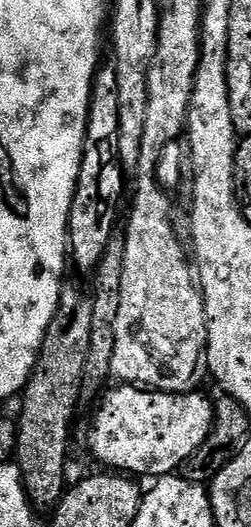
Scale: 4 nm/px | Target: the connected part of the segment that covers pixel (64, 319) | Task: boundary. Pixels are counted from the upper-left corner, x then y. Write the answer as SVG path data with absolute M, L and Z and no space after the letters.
M63 285L60 292L60 304L52 316L52 324L48 324L48 332L44 336L44 344L38 353L38 359L26 389L20 395L22 415L17 415L18 449L16 465L22 473L22 483L26 485L26 494L35 507L57 506L62 495L68 489L66 482L66 457L70 454L70 425L74 422L74 413L78 410L78 402L82 398L82 377L86 375L88 348L92 344L92 298L78 286Z

